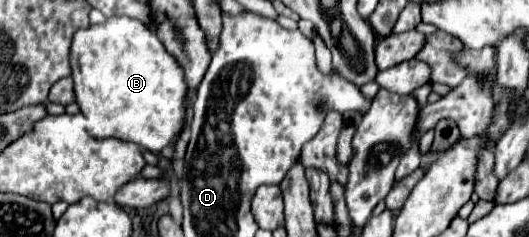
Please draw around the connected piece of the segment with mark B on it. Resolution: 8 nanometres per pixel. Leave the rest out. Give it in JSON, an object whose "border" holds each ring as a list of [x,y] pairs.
{"border":[[[109,17],[103,25],[91,25],[89,29],[79,29],[75,33],[73,45],[71,45],[71,67],[73,67],[77,103],[81,107],[81,113],[87,117],[89,135],[93,135],[97,139],[115,137],[115,139],[121,139],[121,141],[137,143],[137,145],[141,145],[143,149],[147,149],[151,153],[161,153],[167,145],[173,145],[179,139],[179,135],[181,135],[181,131],[183,131],[183,127],[187,123],[187,105],[185,105],[185,101],[187,101],[187,89],[189,87],[185,87],[185,73],[181,71],[181,65],[177,65],[177,59],[165,51],[159,37],[149,27],[145,27],[141,21],[129,19],[129,17]]]}

